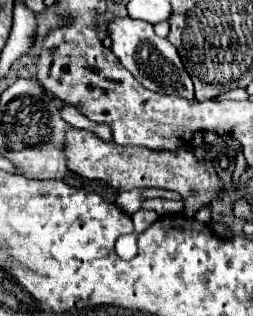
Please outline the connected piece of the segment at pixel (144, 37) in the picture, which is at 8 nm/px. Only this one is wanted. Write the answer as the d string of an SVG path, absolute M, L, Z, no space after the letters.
M114 17L108 21L108 35L112 39L112 53L146 89L162 95L180 95L188 101L194 99L192 79L186 73L176 47L168 39L158 37L150 23L132 17Z

